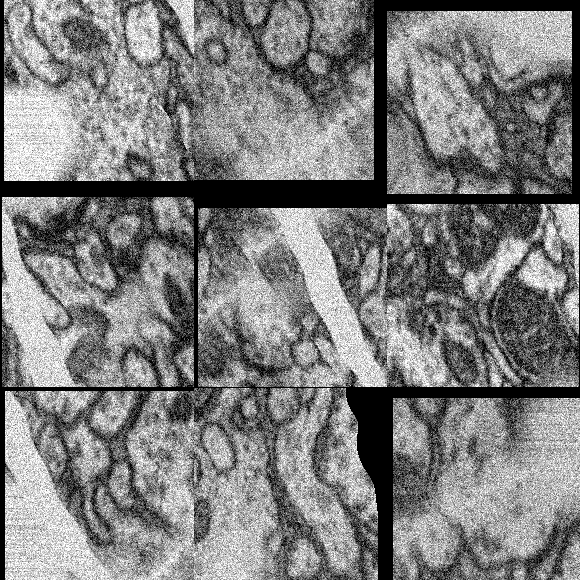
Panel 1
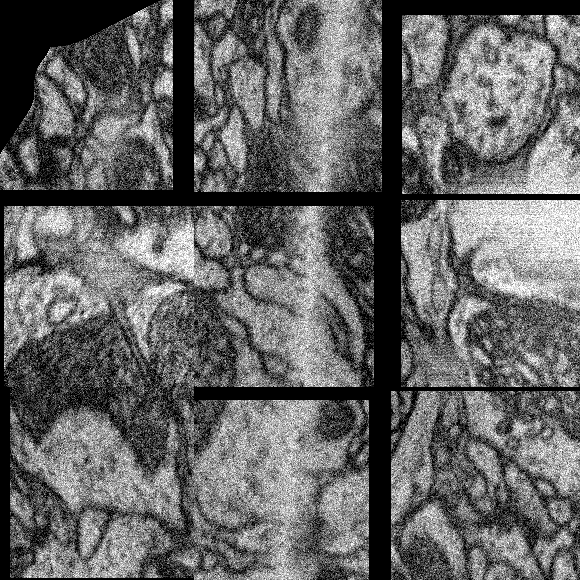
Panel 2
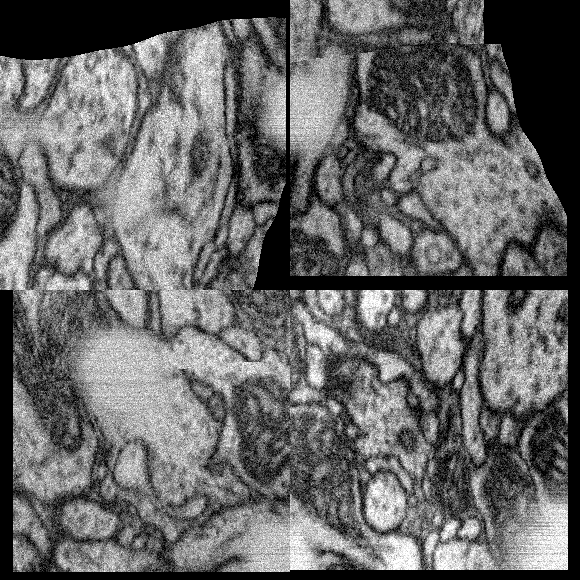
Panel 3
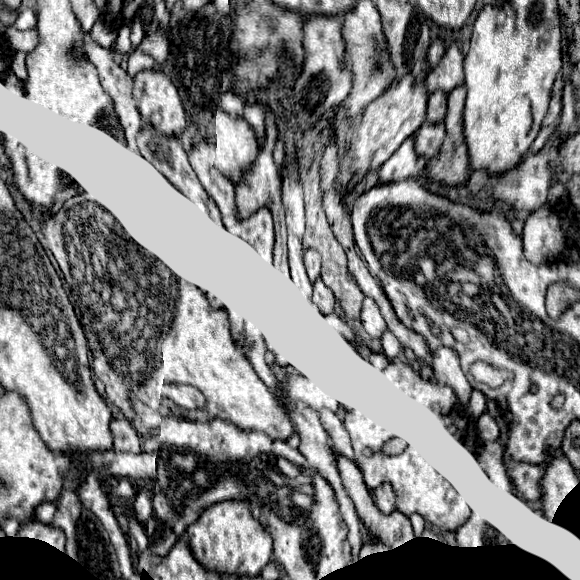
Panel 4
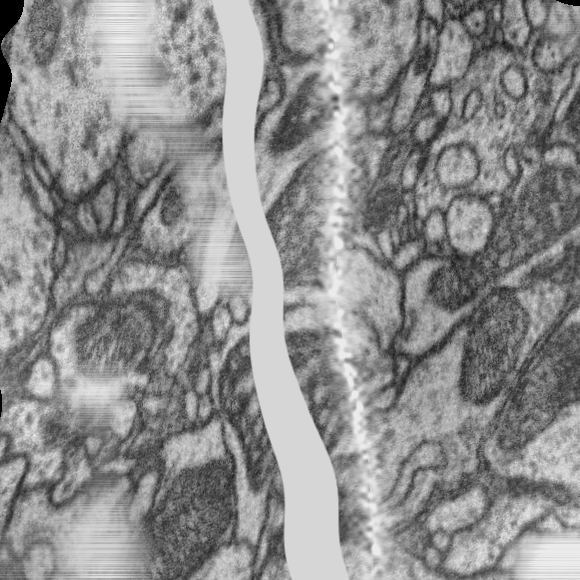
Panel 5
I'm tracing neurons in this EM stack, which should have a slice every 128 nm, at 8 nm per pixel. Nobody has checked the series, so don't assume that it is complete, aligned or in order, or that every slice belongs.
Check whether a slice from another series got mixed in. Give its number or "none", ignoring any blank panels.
none

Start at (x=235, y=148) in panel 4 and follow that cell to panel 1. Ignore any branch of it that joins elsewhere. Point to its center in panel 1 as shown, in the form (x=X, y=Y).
(x=267, y=328)

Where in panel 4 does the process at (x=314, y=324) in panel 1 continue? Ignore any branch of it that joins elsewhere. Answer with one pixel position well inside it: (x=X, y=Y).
(x=312, y=260)

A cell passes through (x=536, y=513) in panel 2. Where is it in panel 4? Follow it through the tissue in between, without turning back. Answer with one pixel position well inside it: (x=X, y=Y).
(x=447, y=370)

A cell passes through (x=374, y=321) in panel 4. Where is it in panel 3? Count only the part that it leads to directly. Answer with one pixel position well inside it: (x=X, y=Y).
(x=340, y=137)

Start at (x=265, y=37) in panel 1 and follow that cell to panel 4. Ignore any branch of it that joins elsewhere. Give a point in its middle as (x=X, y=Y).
(x=156, y=98)

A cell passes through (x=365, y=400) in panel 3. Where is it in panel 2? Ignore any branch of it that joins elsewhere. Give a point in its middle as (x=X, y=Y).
(x=218, y=160)

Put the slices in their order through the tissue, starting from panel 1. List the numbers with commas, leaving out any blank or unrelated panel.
1, 5, 3, 2, 4

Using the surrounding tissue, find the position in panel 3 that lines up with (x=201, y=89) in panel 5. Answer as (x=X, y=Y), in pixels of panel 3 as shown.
(x=62, y=155)

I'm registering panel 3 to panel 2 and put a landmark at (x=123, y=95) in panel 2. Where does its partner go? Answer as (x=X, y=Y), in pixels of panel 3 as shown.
(x=295, y=365)

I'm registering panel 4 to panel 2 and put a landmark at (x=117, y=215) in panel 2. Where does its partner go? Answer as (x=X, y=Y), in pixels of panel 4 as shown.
(x=34, y=90)

